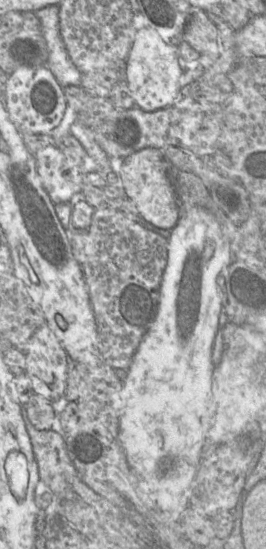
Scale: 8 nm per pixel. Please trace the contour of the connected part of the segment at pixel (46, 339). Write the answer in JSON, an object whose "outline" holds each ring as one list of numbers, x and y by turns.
{"outline":[[46,323,42,325,23,347,17,348,21,348,25,354,26,375,32,383,34,392,50,401,64,399,69,370,69,357,49,325]]}

